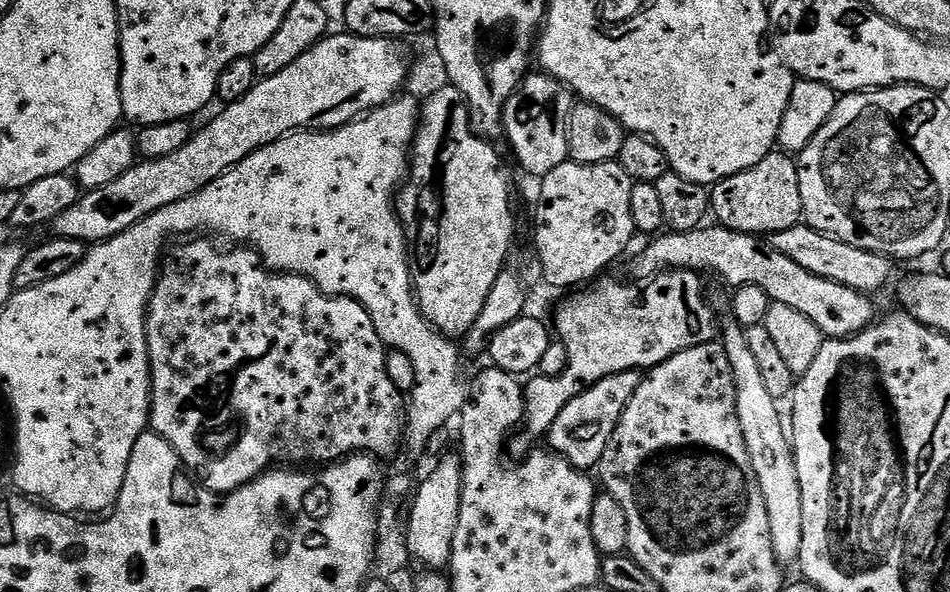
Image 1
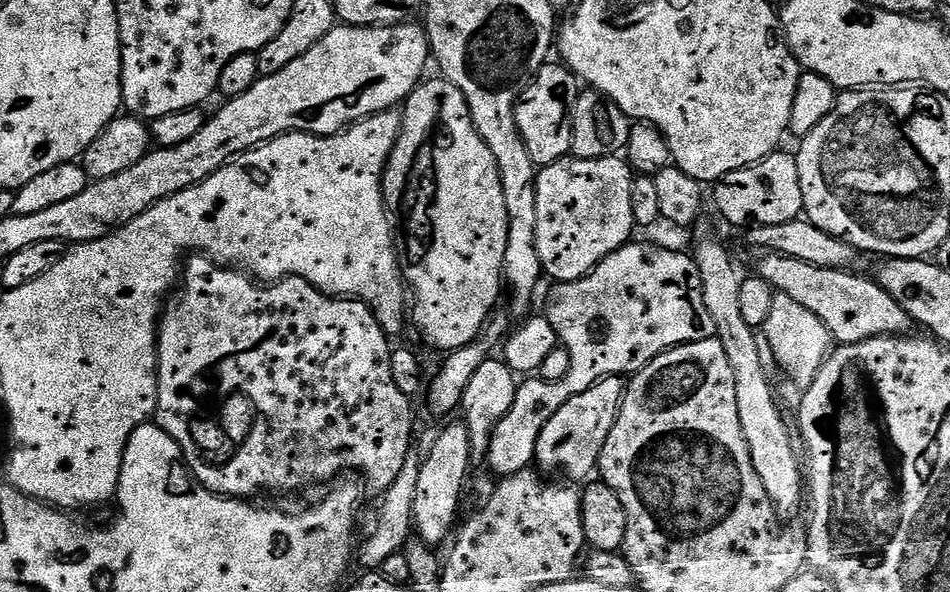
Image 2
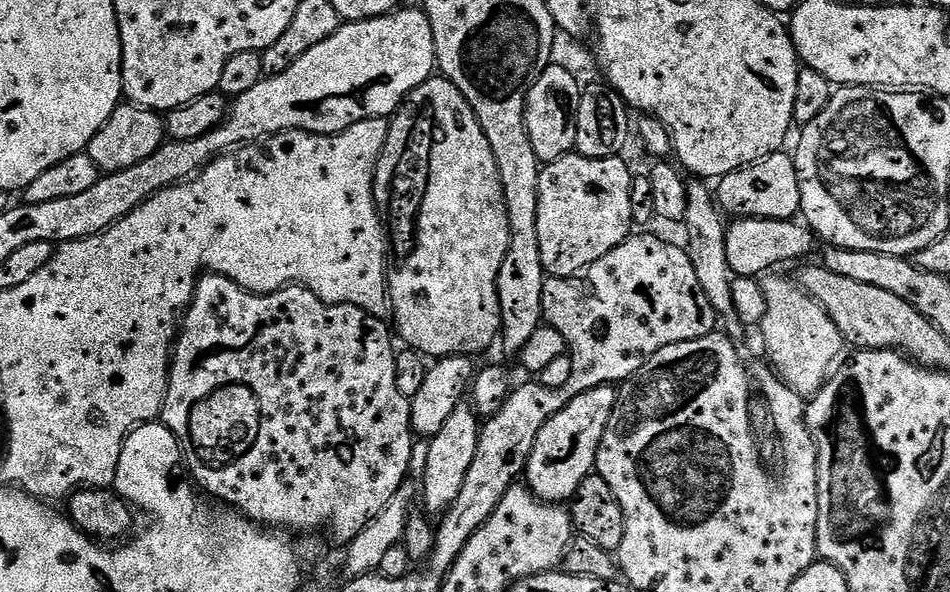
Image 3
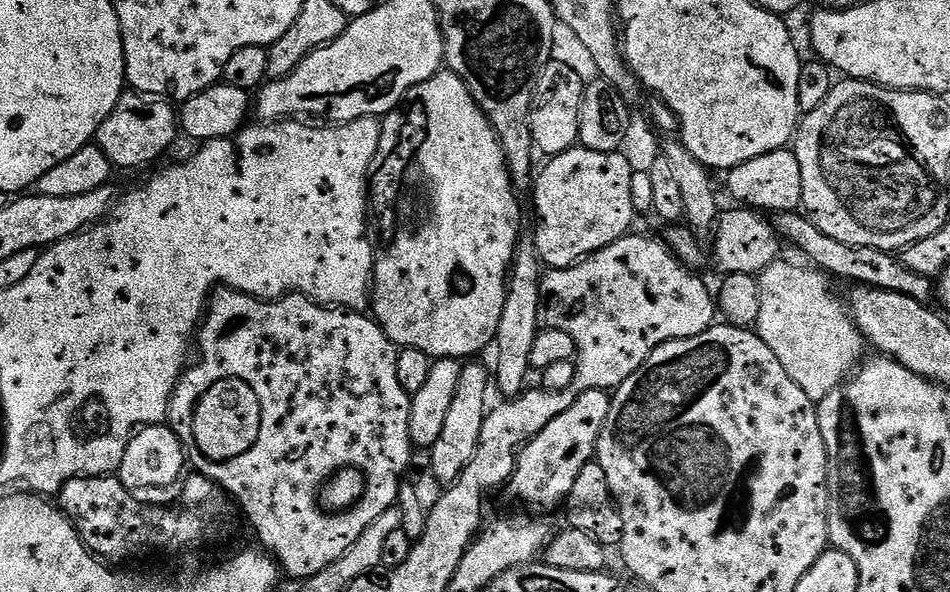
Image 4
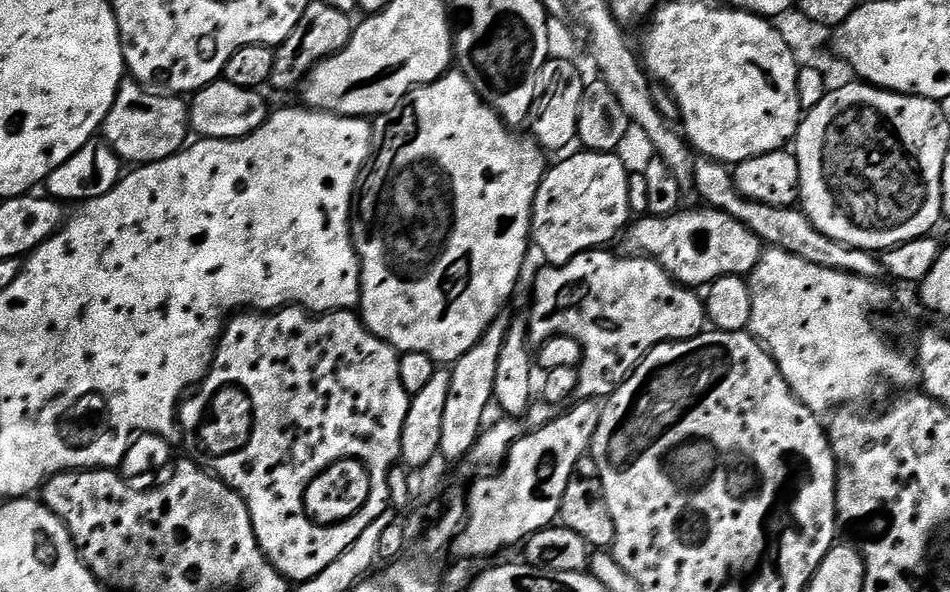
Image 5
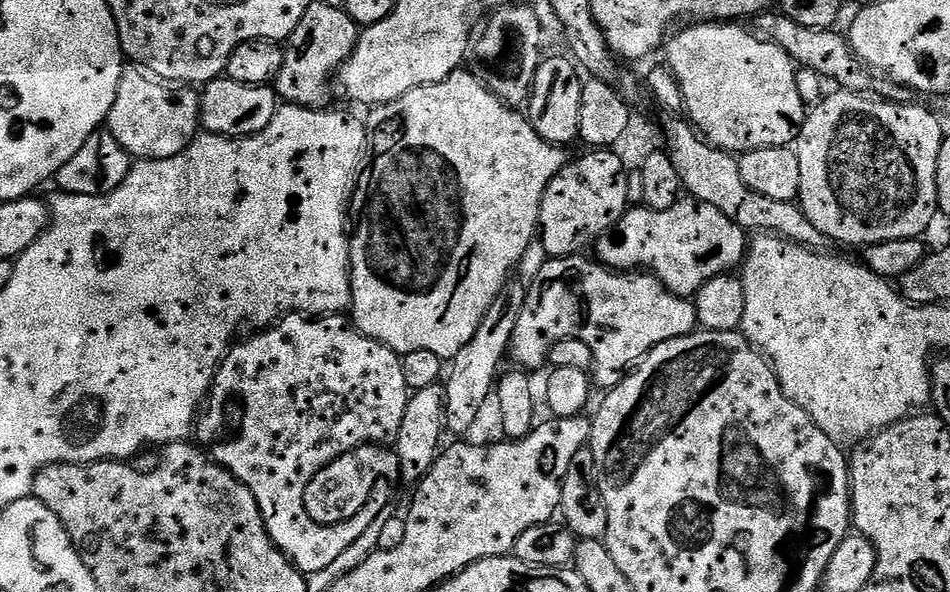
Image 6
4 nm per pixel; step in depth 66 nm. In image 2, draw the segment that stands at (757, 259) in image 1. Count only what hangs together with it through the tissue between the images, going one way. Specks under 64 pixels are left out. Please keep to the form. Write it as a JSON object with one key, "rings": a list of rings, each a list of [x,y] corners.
{"rings":[[[761,255],[761,260],[754,268],[755,275],[772,285],[779,295],[794,298],[798,306],[806,306],[826,326],[837,345],[857,344],[879,336],[898,336],[913,331],[911,318],[882,290],[875,279],[855,276],[855,271],[842,268],[823,268],[802,262],[798,258]]]}

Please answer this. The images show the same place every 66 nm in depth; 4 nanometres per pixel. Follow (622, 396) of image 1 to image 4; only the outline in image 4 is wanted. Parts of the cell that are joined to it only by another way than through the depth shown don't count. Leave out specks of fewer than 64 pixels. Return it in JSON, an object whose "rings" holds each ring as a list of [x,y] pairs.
{"rings":[[[590,389],[574,402],[574,406],[570,406],[570,410],[566,410],[566,414],[558,414],[542,434],[519,450],[520,457],[510,481],[513,494],[532,508],[556,508],[559,504],[561,507],[570,490],[574,490],[574,481],[578,479],[582,466],[593,463],[596,443],[611,405],[608,392]]]}

